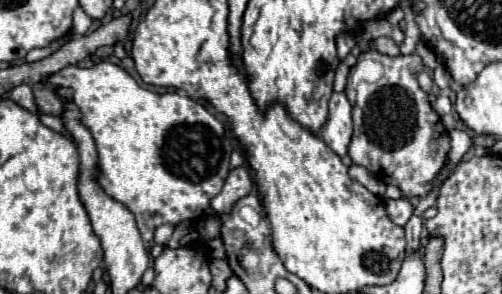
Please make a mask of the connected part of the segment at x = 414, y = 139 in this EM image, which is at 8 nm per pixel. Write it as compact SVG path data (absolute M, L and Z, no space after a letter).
M371 50L369 58L383 64L383 76L377 82L359 80L353 84L349 80L345 86L349 102L363 112L361 126L357 126L349 144L349 156L353 164L367 168L377 180L399 186L405 198L425 196L431 192L435 174L447 160L449 134L417 82L423 62L419 54L391 58L377 50Z

